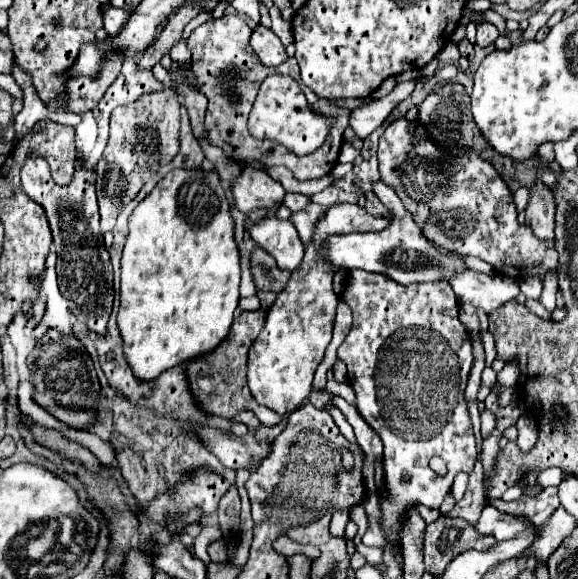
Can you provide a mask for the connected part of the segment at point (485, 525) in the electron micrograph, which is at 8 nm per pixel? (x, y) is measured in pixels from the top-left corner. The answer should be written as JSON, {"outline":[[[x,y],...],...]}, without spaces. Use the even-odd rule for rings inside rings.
{"outline":[[[486,506],[480,514],[480,520],[476,522],[476,532],[482,536],[494,536],[496,540],[508,540],[528,526],[532,524],[528,524],[524,518],[508,516],[498,512],[494,506]]]}

